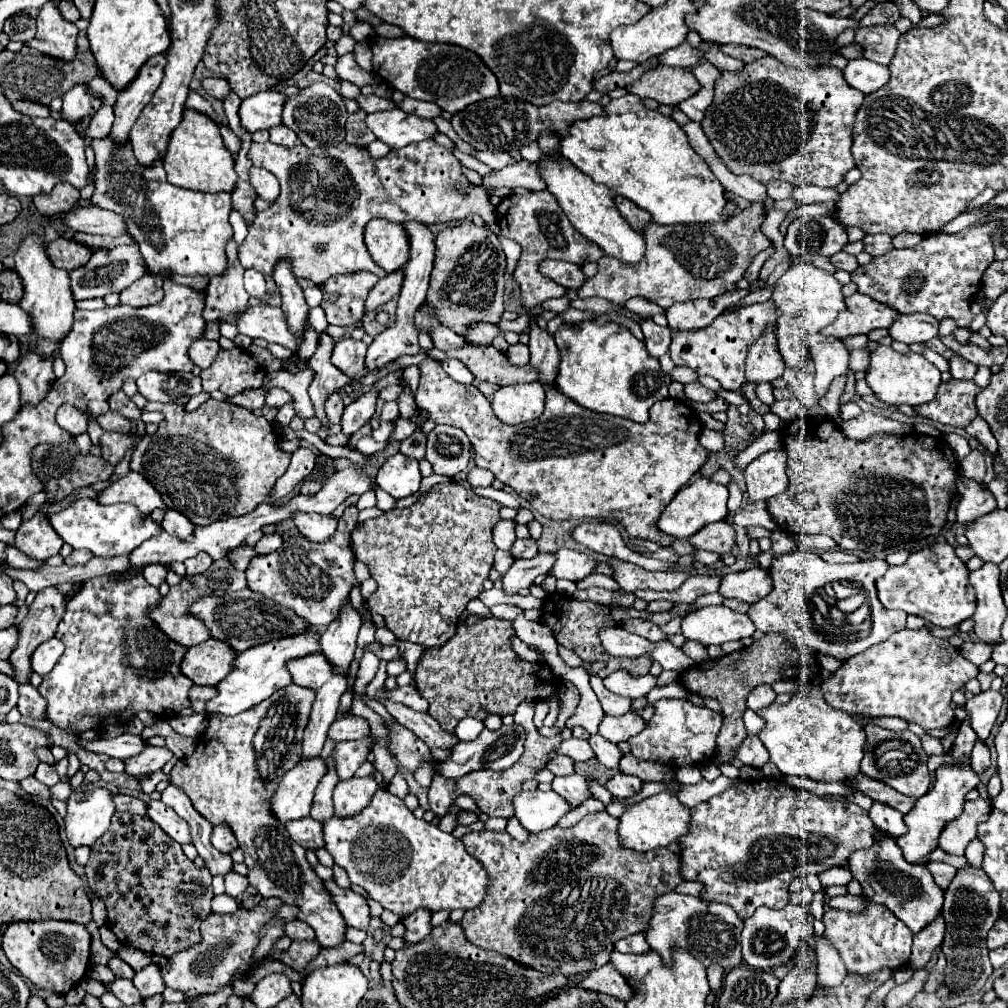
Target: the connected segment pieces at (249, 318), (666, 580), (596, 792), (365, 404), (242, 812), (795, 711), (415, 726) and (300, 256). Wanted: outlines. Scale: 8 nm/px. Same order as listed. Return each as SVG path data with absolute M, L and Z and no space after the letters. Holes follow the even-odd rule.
M253 305L239 317L237 321L239 333L247 337L261 337L269 343L279 343L293 353L299 351L301 347L301 335L293 333L287 325L287 317L281 307L271 307L271 305Z
M609 557L609 565L613 569L615 581L621 585L623 591L631 593L635 589L653 589L653 591L675 591L679 585L689 577L685 571L647 571L631 561L621 561Z
M587 777L587 785L589 785L589 789L591 789L591 793L593 793L595 799L603 801L605 805L611 801L611 793L609 793L609 789L605 787L605 783L599 783L595 777Z
M373 387L369 393L361 395L357 401L353 401L351 405L347 405L345 413L343 413L343 421L341 421L343 433L355 433L365 423L369 423L369 419L375 413L377 399L379 399L379 387Z
M289 685L283 687L279 691L275 691L269 699L265 699L263 703L255 705L255 709L247 709L245 713L239 713L235 717L225 717L225 715L209 715L209 725L207 731L197 739L197 749L193 751L193 755L183 757L175 763L175 767L171 769L171 783L185 789L191 803L195 805L195 809L207 817L213 825L217 823L227 823L237 841L239 847L245 853L245 863L249 867L249 885L255 887L263 897L279 897L285 903L295 903L299 905L301 913L297 919L305 921L307 925L311 925L317 933L317 941L321 943L323 949L331 949L337 947L341 943L345 943L345 931L347 931L347 923L343 921L343 915L339 913L337 905L333 903L331 893L325 889L323 879L313 871L311 863L305 857L305 849L301 845L295 845L295 841L291 841L285 823L281 823L271 807L269 807L269 799L277 793L279 783L283 779L283 775L297 765L297 761L301 761L301 741L303 741L303 731L307 727L309 715L311 715L311 707L315 703L315 691L301 687L301 685ZM269 717L271 727L267 731L267 741L261 753L257 753L253 749L253 737L261 727L261 721Z
M809 683L809 691L799 691L787 705L773 703L761 709L759 715L767 721L759 739L783 775L801 775L823 783L851 781L857 777L867 741L865 731L851 715L827 707L817 683Z
M383 689L377 691L379 701L387 707L387 711L403 725L409 727L419 739L423 739L429 748L451 749L459 743L459 737L455 733L448 733L439 727L439 723L429 713L417 713L409 707L395 705L393 701L387 701L387 693Z
M421 141L419 145L407 145L403 149L393 149L389 151L387 157L383 159L371 159L367 149L355 149L353 145L347 145L347 143L339 143L335 147L317 147L317 149L307 149L305 145L297 145L297 147L283 147L283 145L275 145L275 143L253 143L251 149L249 149L249 159L255 167L263 167L267 171L271 171L279 183L281 183L281 195L279 199L267 209L267 211L259 211L253 225L249 227L249 235L245 237L243 245L239 247L239 261L245 269L257 269L259 273L263 275L271 275L273 273L273 265L277 265L277 261L281 261L283 257L291 257L291 261L295 261L295 269L297 269L297 277L301 279L311 279L313 283L323 283L325 279L329 277L337 277L337 275L351 275L351 273L357 273L357 271L369 271L377 277L385 277L385 271L369 257L369 251L363 243L363 227L375 219L375 217L387 217L389 221L397 221L397 223L403 223L403 221L419 221L423 225L431 225L431 223L455 223L455 221L461 221L461 219L467 219L471 217L473 213L481 215L485 223L495 223L495 207L491 205L489 201L489 195L485 195L481 189L475 191L475 187L469 185L469 181L465 179L465 175L461 173L461 165L457 161L457 157L447 151L445 147L441 147L439 143L435 141Z

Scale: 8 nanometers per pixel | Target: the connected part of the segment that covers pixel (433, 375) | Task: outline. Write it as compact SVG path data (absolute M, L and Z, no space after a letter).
M423 361L419 369L421 381L415 395L417 407L429 411L429 417L435 423L455 425L463 429L475 449L477 467L489 469L503 485L513 487L543 517L575 523L615 519L625 527L629 539L655 541L663 547L673 545L675 537L659 531L657 519L665 509L665 503L671 503L677 489L685 487L709 459L709 451L697 441L703 425L687 403L667 397L651 407L647 423L635 423L623 417L591 413L589 409L567 401L567 397L563 397L557 387L551 387L547 389L545 413L541 417L519 425L505 425L493 413L491 401L475 385L453 381L445 373L441 361Z

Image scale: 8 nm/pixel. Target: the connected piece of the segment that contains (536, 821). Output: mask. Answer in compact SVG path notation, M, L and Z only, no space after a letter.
M523 791L515 797L515 817L519 823L533 833L551 829L559 823L563 815L567 815L573 805L555 791Z

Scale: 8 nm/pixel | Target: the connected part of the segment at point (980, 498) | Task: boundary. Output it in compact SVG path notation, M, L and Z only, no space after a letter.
M959 474L956 479L958 492L963 495L957 505L957 523L969 525L971 521L983 517L985 513L991 513L997 509L993 495L983 489L983 485L968 480Z

